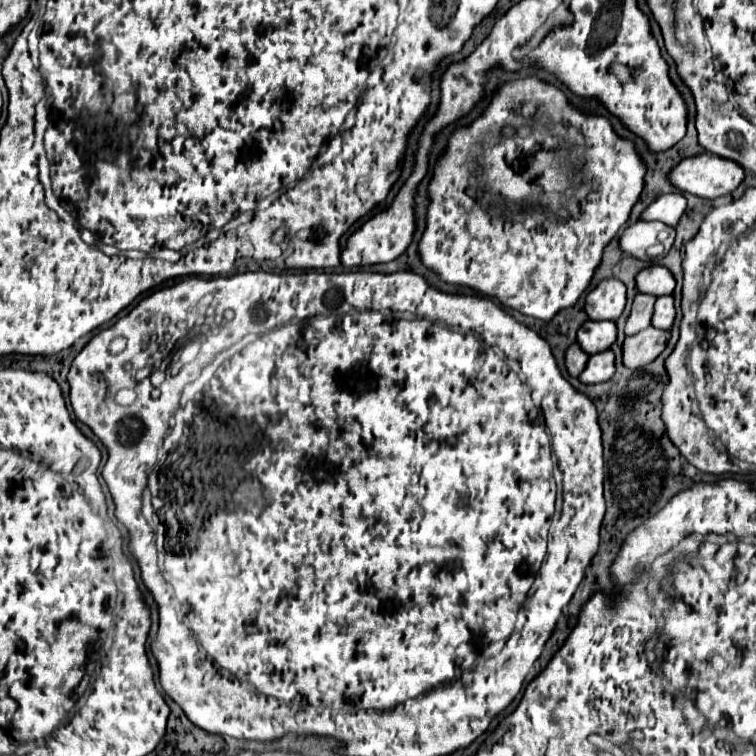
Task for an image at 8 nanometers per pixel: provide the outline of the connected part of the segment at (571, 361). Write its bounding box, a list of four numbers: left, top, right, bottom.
[565,343,589,377]

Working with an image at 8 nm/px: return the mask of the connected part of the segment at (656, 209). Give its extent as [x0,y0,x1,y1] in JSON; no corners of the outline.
[641,193,685,227]

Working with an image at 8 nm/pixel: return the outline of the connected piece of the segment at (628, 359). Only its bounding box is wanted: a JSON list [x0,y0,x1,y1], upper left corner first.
[623,327,669,369]

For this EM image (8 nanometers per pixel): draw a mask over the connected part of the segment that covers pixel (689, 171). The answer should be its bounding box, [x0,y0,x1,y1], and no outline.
[667,153,743,199]

